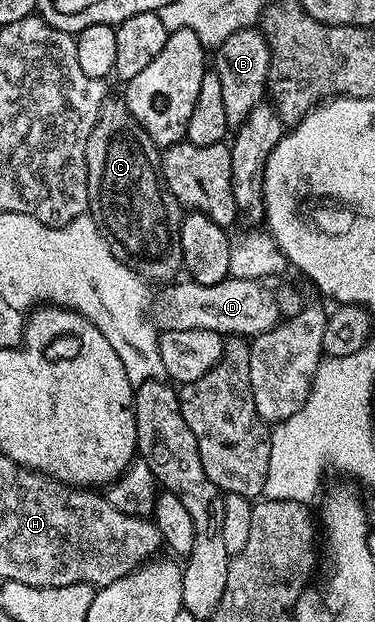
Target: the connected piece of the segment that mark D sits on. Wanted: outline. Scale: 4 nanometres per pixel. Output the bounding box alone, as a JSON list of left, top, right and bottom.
[151,278,303,340]

